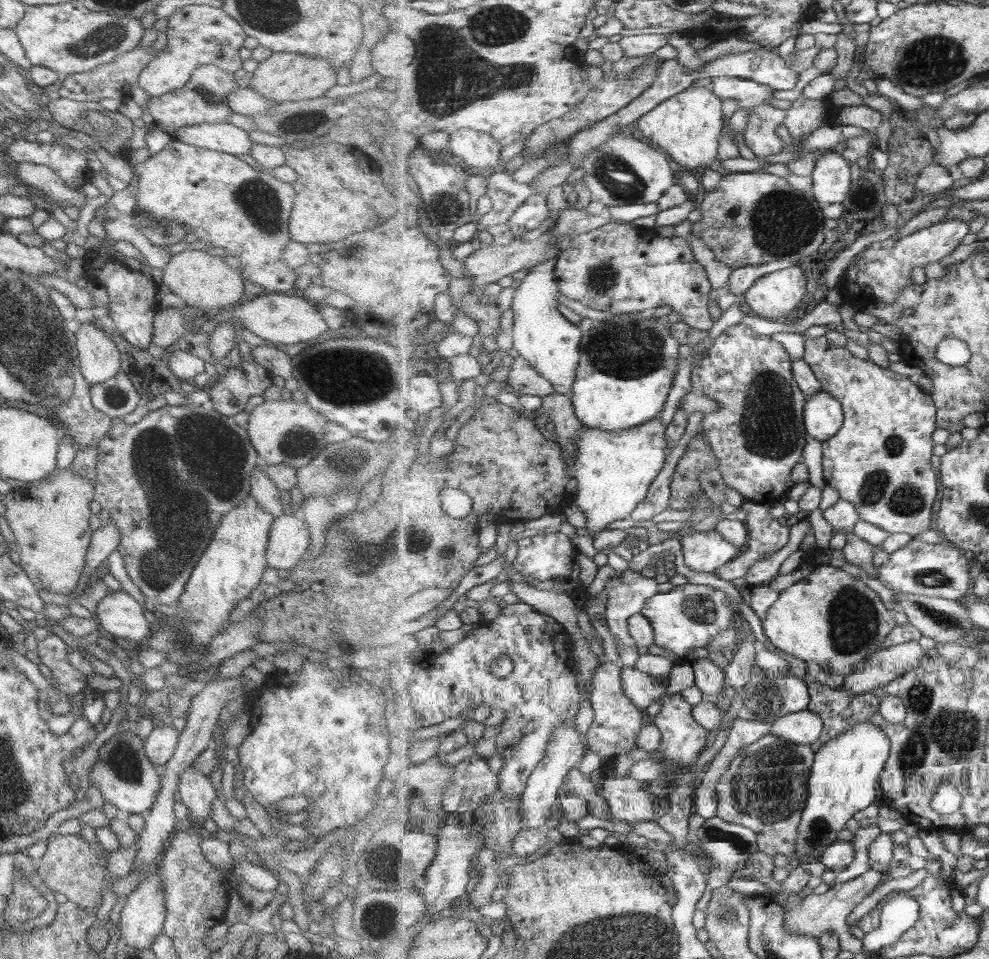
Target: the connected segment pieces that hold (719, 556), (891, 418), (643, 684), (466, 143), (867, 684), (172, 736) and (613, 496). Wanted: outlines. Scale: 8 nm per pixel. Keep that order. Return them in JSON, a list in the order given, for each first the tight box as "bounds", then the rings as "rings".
[{"bounds":[647,529,737,573],"rings":[[[647,529],[649,546],[662,543],[665,540],[679,540],[686,566],[695,572],[715,573],[725,564],[731,563],[737,557],[737,546],[731,544],[725,536],[716,530],[709,532],[691,532],[679,536],[676,532],[653,531]]]},{"bounds":[806,335,939,536],"rings":[[[825,335],[806,340],[807,361],[822,382],[825,391],[842,400],[846,413],[841,430],[823,441],[824,475],[828,485],[841,493],[841,499],[857,507],[860,520],[875,524],[891,534],[905,533],[915,536],[933,526],[933,504],[939,498],[939,472],[933,468],[933,432],[938,428],[938,405],[930,393],[917,386],[913,377],[877,366],[868,358],[856,358],[846,347],[829,342]]]},{"bounds":[622,666,667,710],"rings":[[[622,666],[622,685],[626,695],[642,710],[662,700],[667,692],[667,680],[630,666]]]},{"bounds":[446,128,502,171],"rings":[[[462,128],[450,135],[446,149],[458,161],[480,171],[500,169],[502,148],[494,136],[471,128]]]},{"bounds":[843,641,925,694],"rings":[[[918,641],[889,646],[873,653],[858,670],[846,675],[843,686],[850,694],[866,694],[920,667],[925,650]]]},{"bounds":[142,723,178,766],"rings":[[[169,723],[153,727],[149,735],[143,738],[142,747],[145,756],[152,765],[163,766],[176,747],[178,732]]]},{"bounds":[570,415,667,532],"rings":[[[661,415],[639,426],[609,432],[583,425],[574,438],[576,459],[570,462],[570,470],[578,481],[577,492],[572,499],[585,514],[586,530],[601,532],[616,520],[631,517],[635,508],[645,500],[651,482],[663,470],[667,458],[667,425]]]}]

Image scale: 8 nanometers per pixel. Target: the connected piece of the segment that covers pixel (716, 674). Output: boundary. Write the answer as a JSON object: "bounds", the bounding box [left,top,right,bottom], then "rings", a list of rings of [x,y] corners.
{"bounds":[691,659,726,702],"rings":[[[695,659],[691,662],[694,670],[695,684],[706,695],[705,701],[719,702],[724,699],[726,672],[711,659]]]}

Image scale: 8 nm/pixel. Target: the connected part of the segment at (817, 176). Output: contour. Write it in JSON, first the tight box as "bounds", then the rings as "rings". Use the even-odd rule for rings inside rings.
{"bounds":[811,150,853,204],"rings":[[[833,150],[818,157],[811,177],[811,190],[821,204],[842,204],[853,184],[849,162]]]}

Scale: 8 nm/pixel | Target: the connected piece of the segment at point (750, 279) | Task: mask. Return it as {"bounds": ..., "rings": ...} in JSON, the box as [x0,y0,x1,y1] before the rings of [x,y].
{"bounds":[727,258,797,296],"rings":[[[779,258],[773,262],[766,262],[765,264],[736,268],[731,273],[730,283],[727,287],[730,288],[731,294],[735,294],[735,296],[745,295],[747,294],[747,290],[760,278],[795,266],[795,264],[797,264],[797,259]]]}

